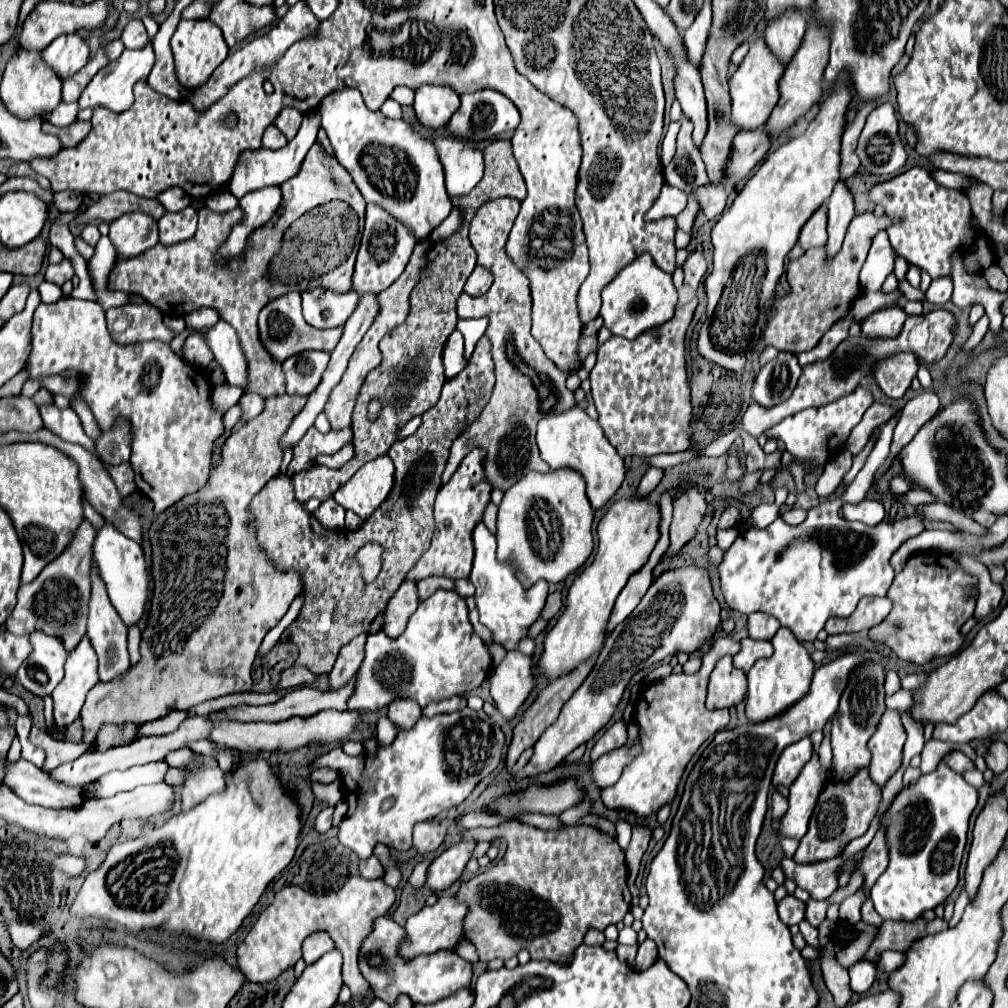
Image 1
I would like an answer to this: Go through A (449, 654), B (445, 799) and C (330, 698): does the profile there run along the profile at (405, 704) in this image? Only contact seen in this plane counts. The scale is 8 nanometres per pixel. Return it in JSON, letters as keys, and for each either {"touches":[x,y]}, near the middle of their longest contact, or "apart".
{"A":{"touches":[406,697]},"B":{"touches":[412,725]},"C":"apart"}

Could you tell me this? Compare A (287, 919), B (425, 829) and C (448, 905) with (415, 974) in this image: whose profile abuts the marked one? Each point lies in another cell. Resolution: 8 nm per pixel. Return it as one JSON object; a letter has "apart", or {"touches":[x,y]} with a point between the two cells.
{"A":{"touches":[362,947]},"B":"apart","C":{"touches":[419,954]}}

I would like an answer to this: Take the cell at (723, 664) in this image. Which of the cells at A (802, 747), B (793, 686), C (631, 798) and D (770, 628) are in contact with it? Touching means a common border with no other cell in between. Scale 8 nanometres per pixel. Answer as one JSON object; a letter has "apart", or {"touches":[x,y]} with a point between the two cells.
{"A":"apart","B":{"touches":[746,686]},"C":{"touches":[707,685]},"D":"apart"}

